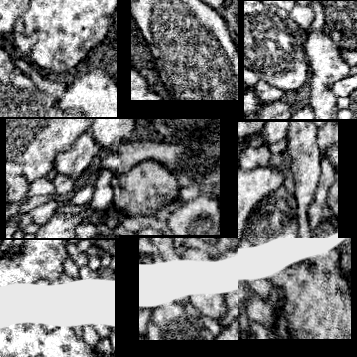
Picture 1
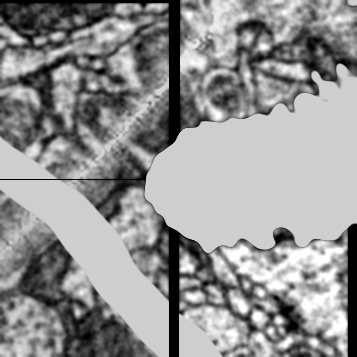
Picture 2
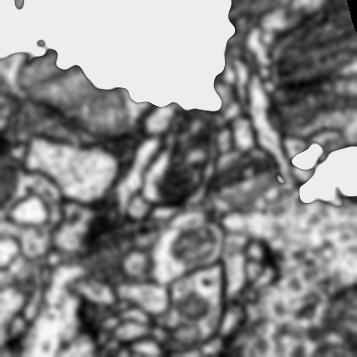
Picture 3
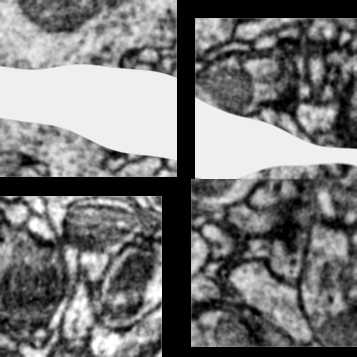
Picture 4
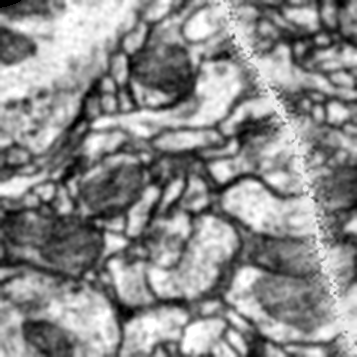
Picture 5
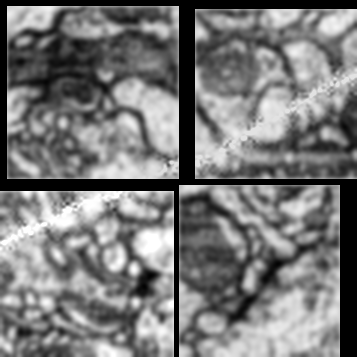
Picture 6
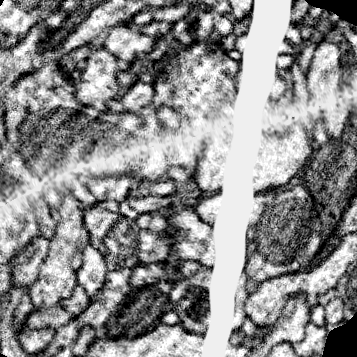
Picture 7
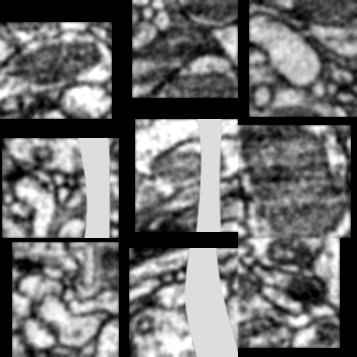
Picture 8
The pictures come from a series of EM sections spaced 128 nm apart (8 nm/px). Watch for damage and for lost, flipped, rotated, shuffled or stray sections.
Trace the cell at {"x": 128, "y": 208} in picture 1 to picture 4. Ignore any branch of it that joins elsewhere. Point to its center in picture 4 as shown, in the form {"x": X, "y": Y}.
{"x": 220, "y": 240}

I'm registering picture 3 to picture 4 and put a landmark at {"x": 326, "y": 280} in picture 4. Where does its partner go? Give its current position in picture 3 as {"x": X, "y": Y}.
{"x": 39, "y": 209}

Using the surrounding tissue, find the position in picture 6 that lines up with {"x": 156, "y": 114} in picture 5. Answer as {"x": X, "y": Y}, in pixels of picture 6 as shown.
{"x": 224, "y": 224}

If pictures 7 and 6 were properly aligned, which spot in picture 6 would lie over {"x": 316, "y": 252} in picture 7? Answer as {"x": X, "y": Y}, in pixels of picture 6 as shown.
{"x": 232, "y": 31}

